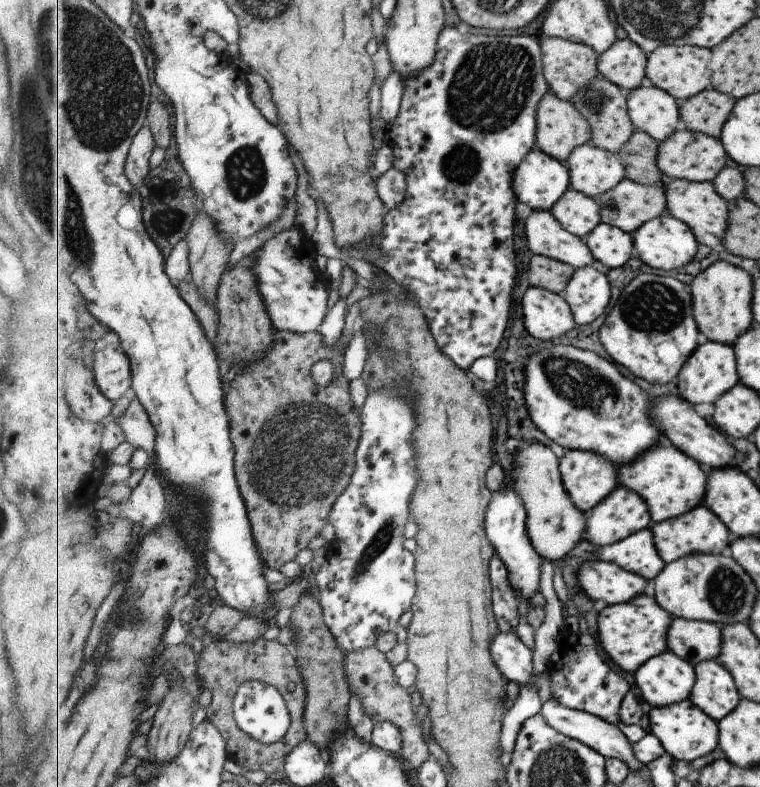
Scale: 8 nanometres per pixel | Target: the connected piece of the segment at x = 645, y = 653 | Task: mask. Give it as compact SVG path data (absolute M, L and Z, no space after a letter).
M639 595L629 603L607 605L599 614L595 624L603 650L621 669L633 674L651 658L670 650L668 630L674 615L665 610L655 596Z

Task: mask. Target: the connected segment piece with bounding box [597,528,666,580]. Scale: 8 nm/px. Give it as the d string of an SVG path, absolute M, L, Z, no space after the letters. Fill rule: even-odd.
M651 528L632 534L614 545L599 548L597 556L604 561L616 562L647 580L655 580L666 568L666 562L659 554Z

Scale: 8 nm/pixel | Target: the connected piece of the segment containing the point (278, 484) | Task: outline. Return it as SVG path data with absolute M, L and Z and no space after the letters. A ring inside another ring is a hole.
M275 330L274 344L269 354L263 361L255 365L247 366L245 370L237 370L230 377L230 392L227 394L227 410L231 410L231 426L233 426L233 442L235 442L235 470L239 478L239 488L243 490L243 498L250 513L250 521L254 537L258 543L258 549L262 555L262 560L271 568L279 569L289 561L294 561L301 550L309 546L309 542L321 534L323 526L330 522L330 514L334 504L343 494L344 490L350 485L354 470L356 469L356 453L358 444L362 435L362 415L360 411L353 406L351 392L349 392L349 381L341 374L342 362L345 356L341 351L339 343L329 347L324 343L324 336L320 331L314 333L291 333ZM325 359L332 361L337 366L337 382L321 388L320 384L314 379L312 369L314 364Z

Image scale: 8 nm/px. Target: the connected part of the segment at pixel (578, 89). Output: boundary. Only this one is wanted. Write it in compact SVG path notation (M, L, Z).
M543 36L544 73L550 90L564 101L572 101L583 92L599 74L599 54L590 46L576 43L561 37Z

